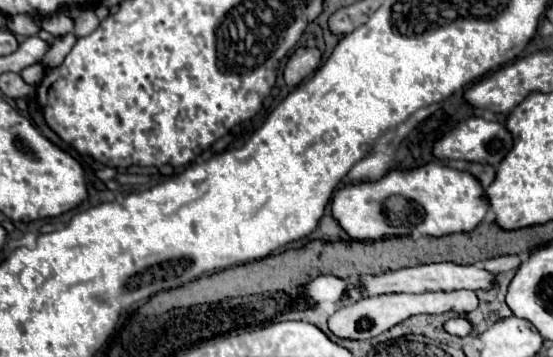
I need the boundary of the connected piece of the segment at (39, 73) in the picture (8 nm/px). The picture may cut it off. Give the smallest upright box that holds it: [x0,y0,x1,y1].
[21,63,45,86]

